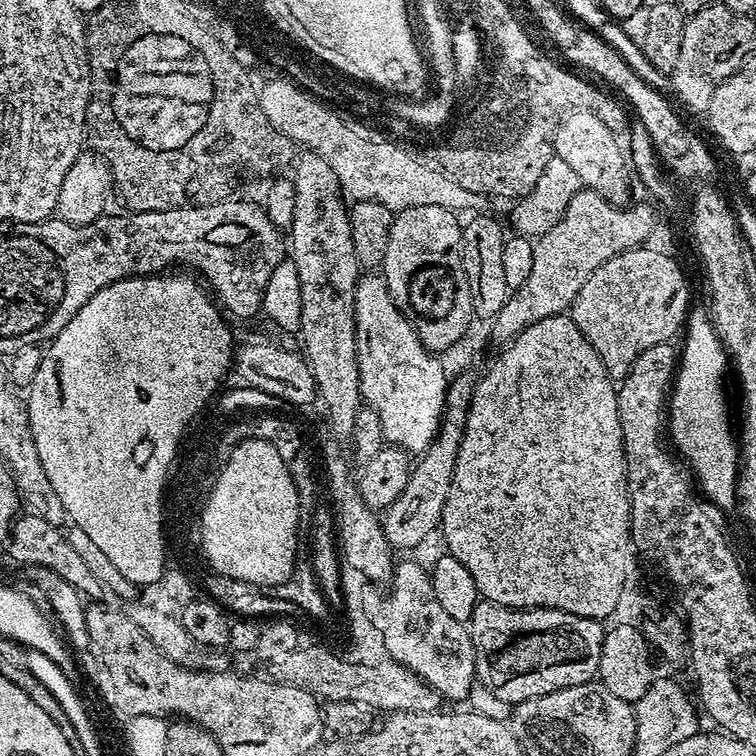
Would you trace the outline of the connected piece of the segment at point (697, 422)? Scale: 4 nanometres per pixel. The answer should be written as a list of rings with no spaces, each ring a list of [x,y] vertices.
[[[693,305],[689,309],[683,336],[684,346],[677,370],[679,364],[680,368],[670,400],[670,432],[683,454],[681,457],[692,462],[703,495],[717,509],[734,510],[738,504],[740,446],[729,416],[727,380],[728,376],[730,380],[730,361],[705,305]]]

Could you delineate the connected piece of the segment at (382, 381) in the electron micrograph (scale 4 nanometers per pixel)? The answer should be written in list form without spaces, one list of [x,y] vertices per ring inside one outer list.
[[[364,274],[354,290],[354,322],[356,323],[356,358],[360,379],[360,399],[378,414],[382,424],[380,435],[391,447],[401,448],[409,454],[425,452],[440,428],[440,417],[444,415],[444,399],[448,393],[450,377],[444,372],[439,355],[430,352],[418,338],[412,321],[390,298],[383,275]]]

